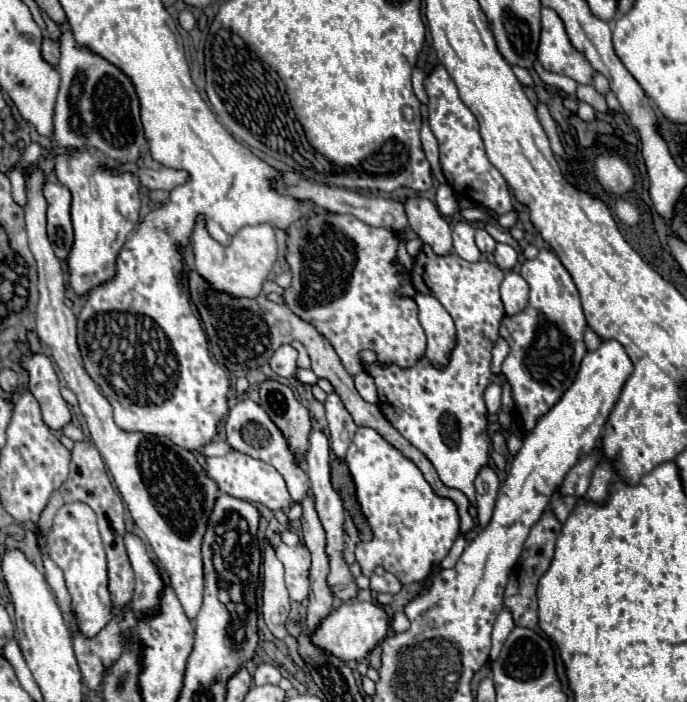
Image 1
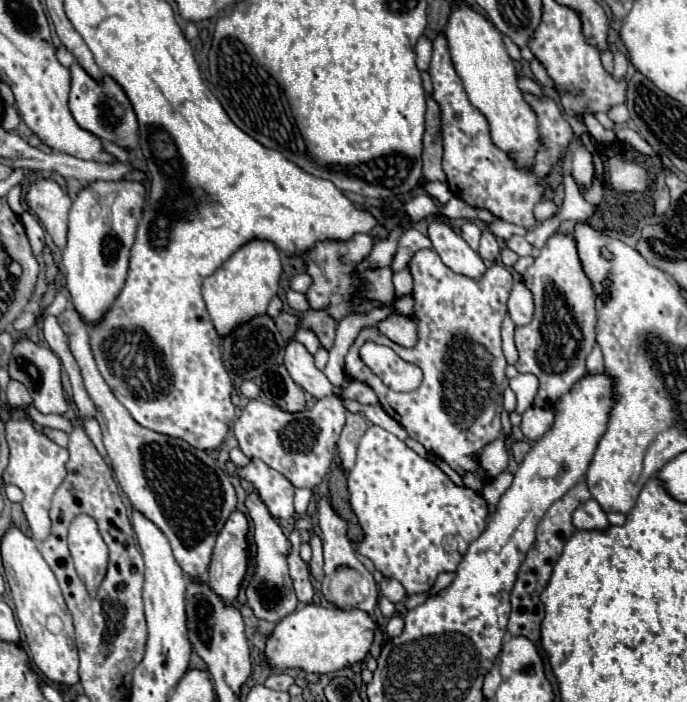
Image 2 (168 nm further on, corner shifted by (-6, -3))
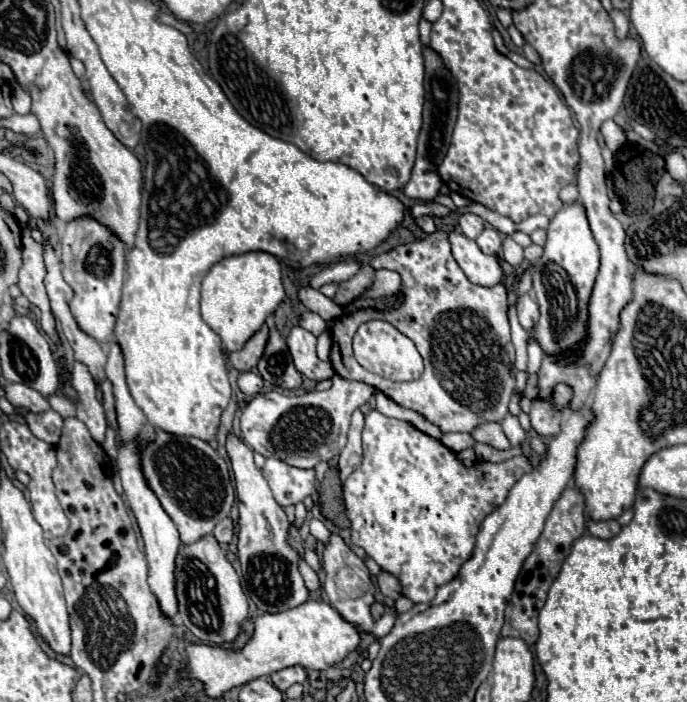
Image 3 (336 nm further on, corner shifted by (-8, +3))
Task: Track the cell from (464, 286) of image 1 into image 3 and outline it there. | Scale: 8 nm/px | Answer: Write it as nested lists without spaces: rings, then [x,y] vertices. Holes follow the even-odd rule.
[[[434,232],[426,238],[402,244],[392,248],[390,252],[378,254],[370,260],[372,268],[380,270],[394,270],[402,276],[402,284],[398,294],[402,296],[402,304],[390,310],[378,310],[378,308],[362,308],[356,312],[342,314],[340,318],[334,318],[330,334],[332,334],[332,352],[330,362],[338,376],[348,380],[360,380],[366,382],[378,390],[382,390],[388,398],[398,402],[400,406],[412,408],[426,416],[430,422],[438,424],[442,432],[472,432],[476,426],[484,422],[500,422],[508,414],[508,402],[514,392],[514,352],[510,342],[510,324],[508,324],[508,300],[506,300],[506,288],[504,284],[500,288],[482,288],[478,284],[472,284],[460,266],[456,264],[452,252],[450,252],[450,240],[448,232]],[[368,320],[386,320],[392,326],[396,326],[402,334],[406,334],[418,348],[420,356],[424,358],[424,374],[418,380],[412,382],[392,382],[378,374],[372,374],[364,370],[354,354],[352,354],[352,336],[356,328],[362,322]]]

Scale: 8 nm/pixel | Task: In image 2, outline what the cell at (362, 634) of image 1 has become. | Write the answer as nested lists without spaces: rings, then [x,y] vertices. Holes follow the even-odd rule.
[[[304,604],[276,624],[274,632],[266,640],[266,656],[276,668],[302,668],[314,674],[328,674],[346,668],[346,662],[356,664],[366,660],[374,642],[374,632],[376,622],[362,610]]]

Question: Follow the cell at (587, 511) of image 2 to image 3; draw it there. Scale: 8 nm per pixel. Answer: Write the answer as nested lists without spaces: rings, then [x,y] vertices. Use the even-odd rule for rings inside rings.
[[[588,520],[588,532],[592,536],[600,536],[602,540],[610,540],[612,536],[616,536],[620,532],[620,524],[616,520],[606,520],[606,522],[594,522],[594,520]]]

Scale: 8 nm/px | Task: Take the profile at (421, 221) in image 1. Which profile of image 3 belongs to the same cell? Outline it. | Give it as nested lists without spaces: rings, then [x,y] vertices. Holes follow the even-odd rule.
[[[452,232],[450,244],[452,244],[452,254],[458,266],[464,270],[470,282],[486,288],[506,282],[506,276],[498,264],[498,258],[484,254],[474,240],[468,240],[466,236]]]

